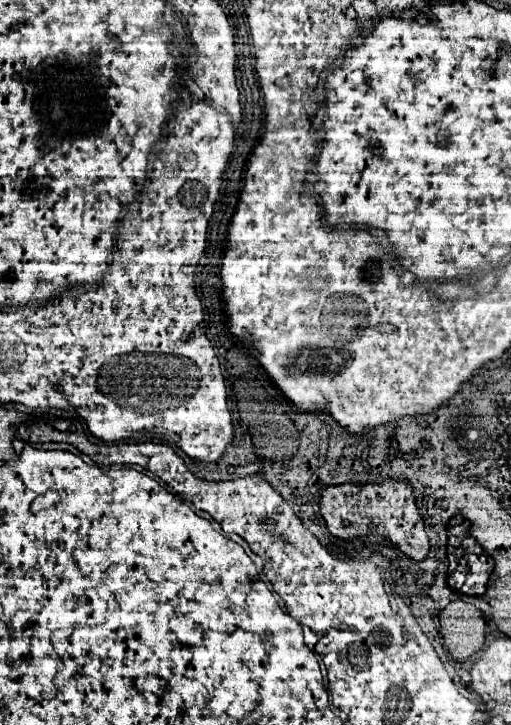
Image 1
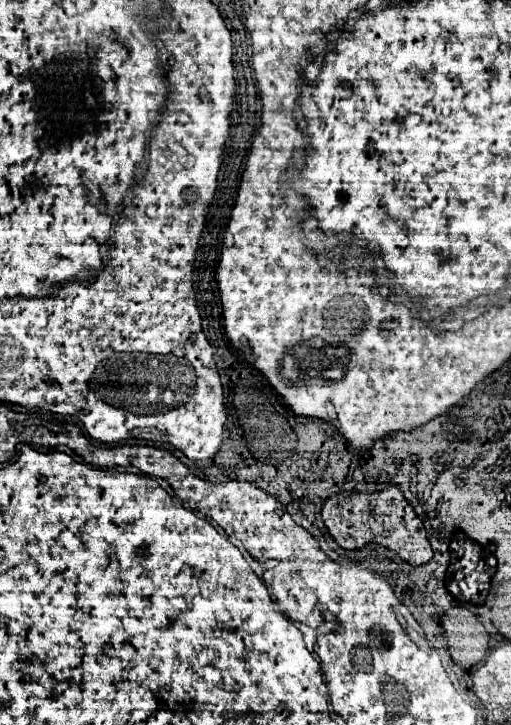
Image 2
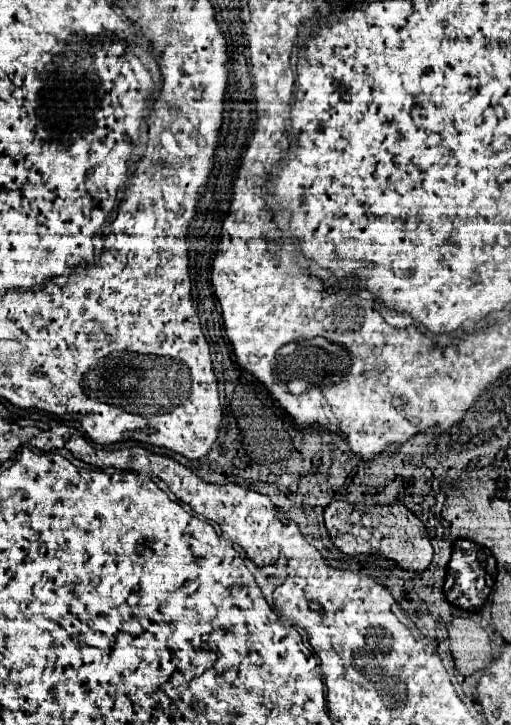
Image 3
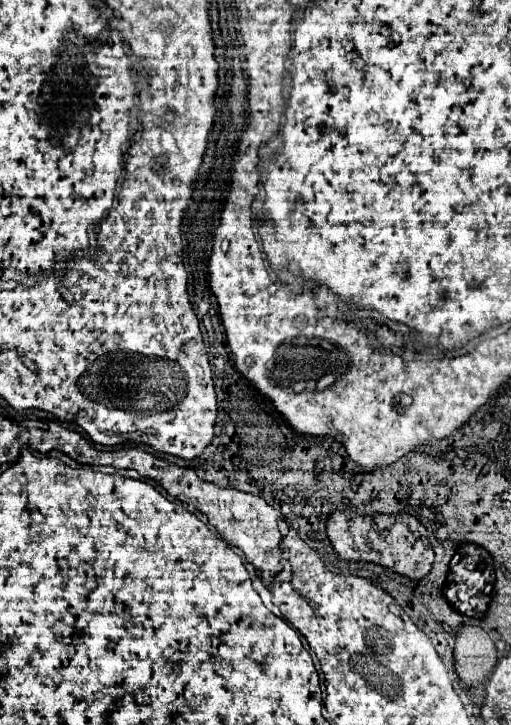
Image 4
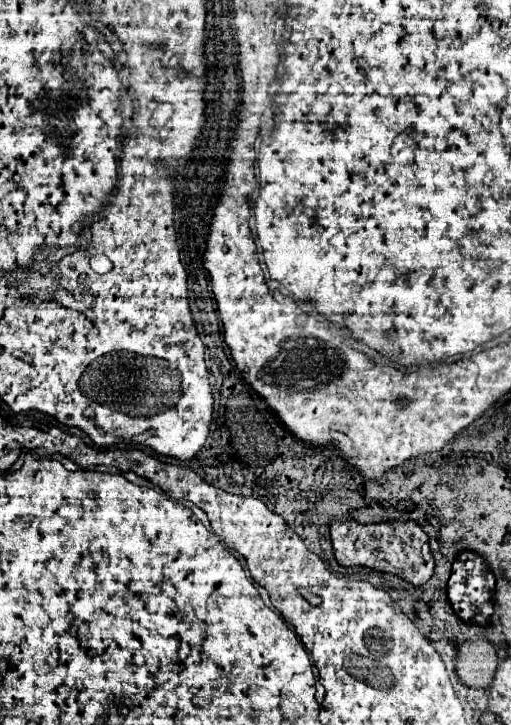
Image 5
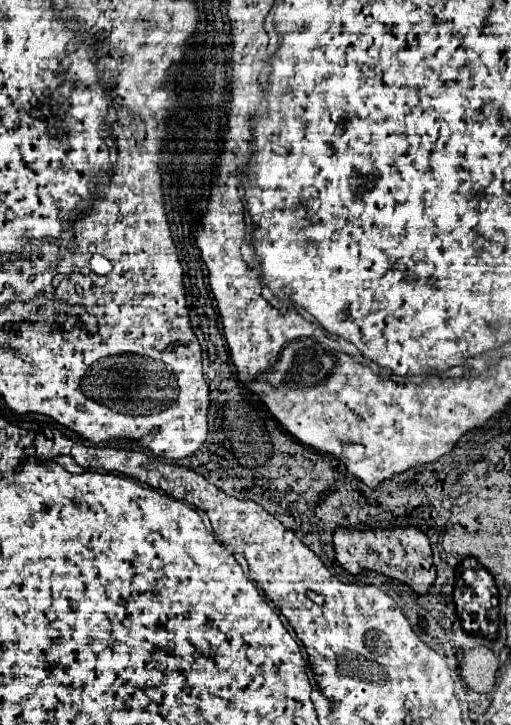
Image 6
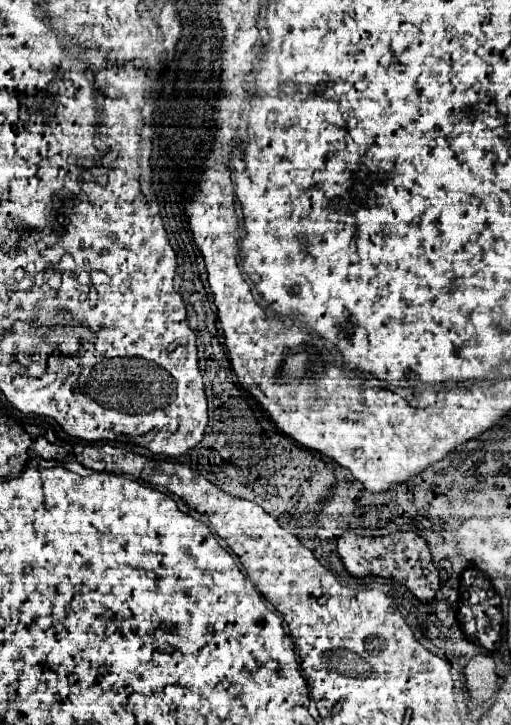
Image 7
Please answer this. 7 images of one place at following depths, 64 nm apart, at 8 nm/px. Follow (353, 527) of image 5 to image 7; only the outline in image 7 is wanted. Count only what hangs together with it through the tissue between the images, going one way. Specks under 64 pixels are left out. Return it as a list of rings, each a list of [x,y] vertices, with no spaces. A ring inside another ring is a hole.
[[[412,530],[394,532],[390,536],[378,536],[378,538],[356,536],[352,532],[346,532],[338,538],[336,544],[338,544],[340,560],[352,576],[362,578],[362,576],[374,574],[374,576],[390,578],[390,580],[404,584],[414,596],[418,596],[418,600],[422,600],[422,602],[434,600],[440,578],[438,578],[438,572],[434,568],[426,540],[422,536],[418,536],[416,532],[412,532]]]

